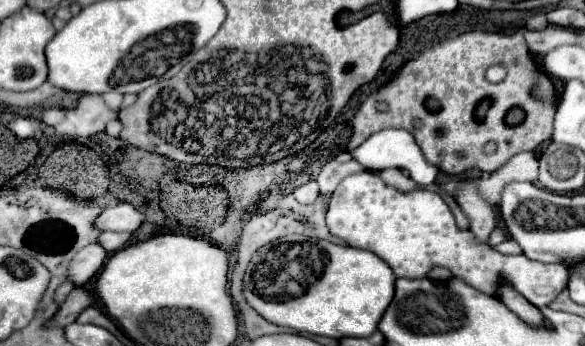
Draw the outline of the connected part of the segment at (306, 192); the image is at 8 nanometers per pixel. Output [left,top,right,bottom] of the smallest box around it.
[294,180,320,204]

